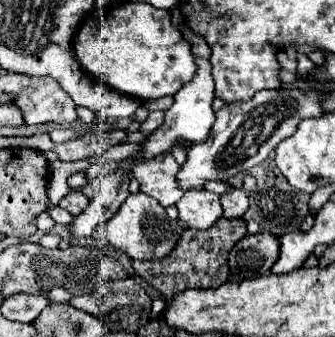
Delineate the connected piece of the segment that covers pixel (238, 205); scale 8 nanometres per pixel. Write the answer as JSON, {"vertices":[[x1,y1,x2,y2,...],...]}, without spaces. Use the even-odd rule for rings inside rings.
{"vertices":[[232,188,228,196,222,196,222,206,224,206,224,218,238,220,248,210,248,196,242,188]]}

